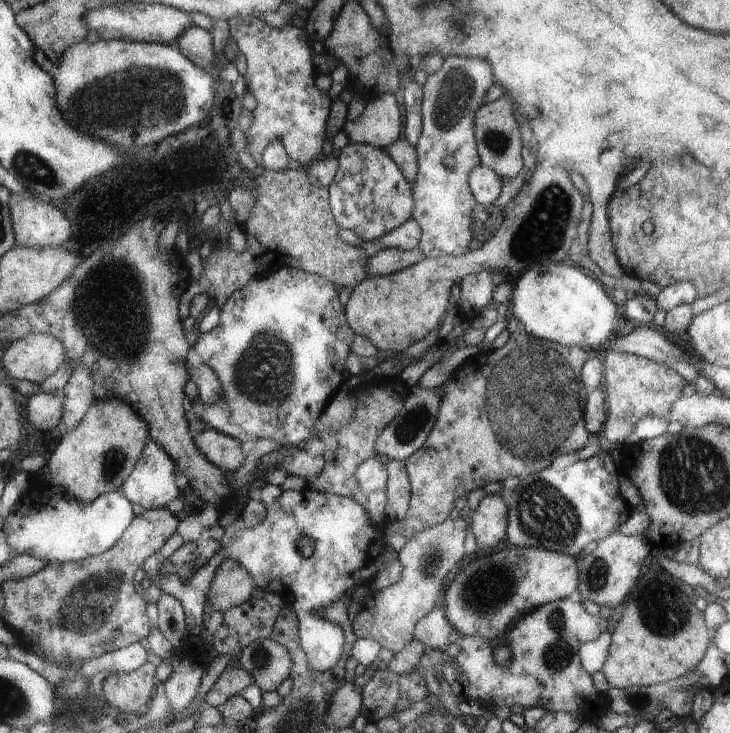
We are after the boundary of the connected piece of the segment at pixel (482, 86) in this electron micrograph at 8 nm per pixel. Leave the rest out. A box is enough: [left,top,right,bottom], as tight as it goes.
[411,58,491,257]

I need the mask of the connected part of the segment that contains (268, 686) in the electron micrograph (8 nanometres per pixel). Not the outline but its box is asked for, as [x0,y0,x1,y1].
[235,639,290,692]

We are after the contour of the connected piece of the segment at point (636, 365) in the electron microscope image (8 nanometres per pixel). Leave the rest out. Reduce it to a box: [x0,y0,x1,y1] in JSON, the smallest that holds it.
[599,353,688,443]

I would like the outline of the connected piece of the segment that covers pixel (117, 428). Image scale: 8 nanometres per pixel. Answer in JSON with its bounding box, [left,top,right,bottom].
[40,397,150,504]

